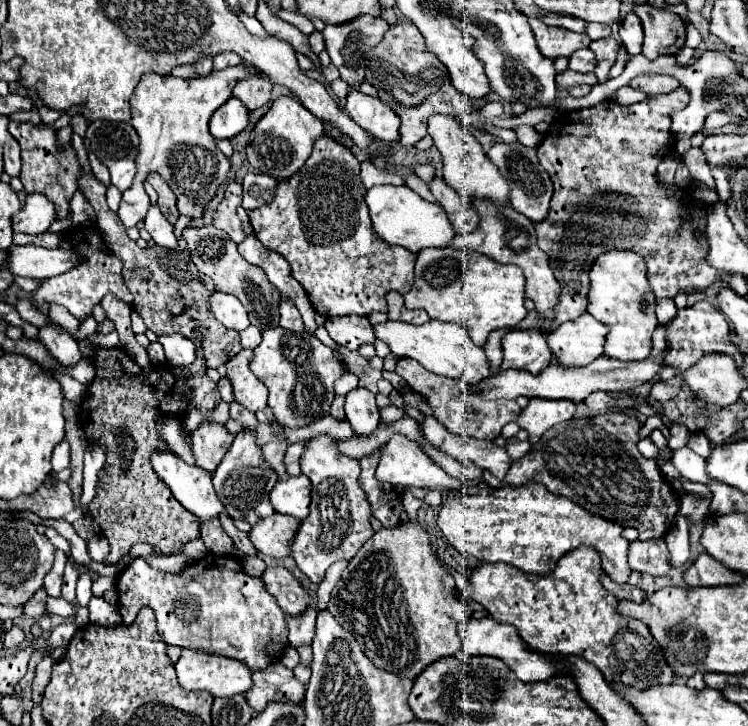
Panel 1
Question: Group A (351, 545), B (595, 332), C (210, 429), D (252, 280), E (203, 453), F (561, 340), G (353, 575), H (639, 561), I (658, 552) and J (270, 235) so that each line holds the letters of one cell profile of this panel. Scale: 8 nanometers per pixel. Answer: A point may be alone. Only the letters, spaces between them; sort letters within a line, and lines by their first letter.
A
B F
C E
D
G
H I
J

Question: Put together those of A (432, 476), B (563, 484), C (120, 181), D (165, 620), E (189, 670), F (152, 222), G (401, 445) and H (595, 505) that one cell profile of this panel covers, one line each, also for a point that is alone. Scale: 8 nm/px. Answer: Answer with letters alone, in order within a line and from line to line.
A G
B H
C
D
E
F

